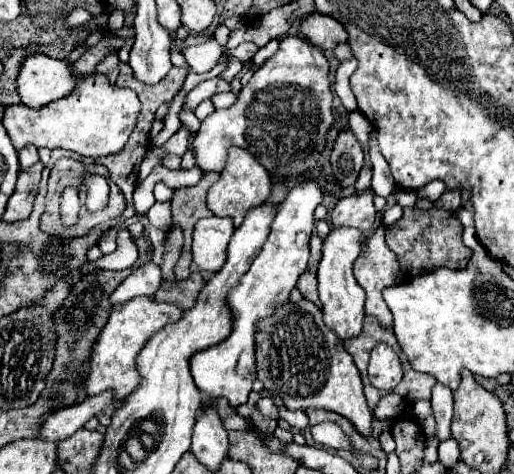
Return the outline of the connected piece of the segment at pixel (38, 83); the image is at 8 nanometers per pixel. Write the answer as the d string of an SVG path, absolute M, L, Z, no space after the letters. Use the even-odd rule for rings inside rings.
M47 55L27 57L17 77L21 103L31 109L41 109L49 101L67 97L75 85L77 77L71 73L71 63Z

